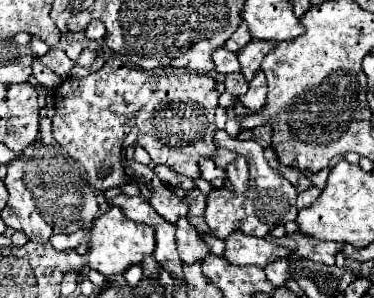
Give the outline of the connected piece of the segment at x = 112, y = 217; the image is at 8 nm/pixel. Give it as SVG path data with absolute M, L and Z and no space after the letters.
M111 207L105 215L101 215L95 221L91 231L79 229L71 235L61 233L61 235L53 235L49 241L57 251L75 249L79 243L87 241L89 243L89 253L87 253L89 267L99 271L105 277L111 277L111 275L117 275L117 273L125 273L131 265L141 263L147 255L153 253L153 249L155 249L155 229L145 225L145 223L135 223L135 221L123 217L123 213L119 213L119 209Z

